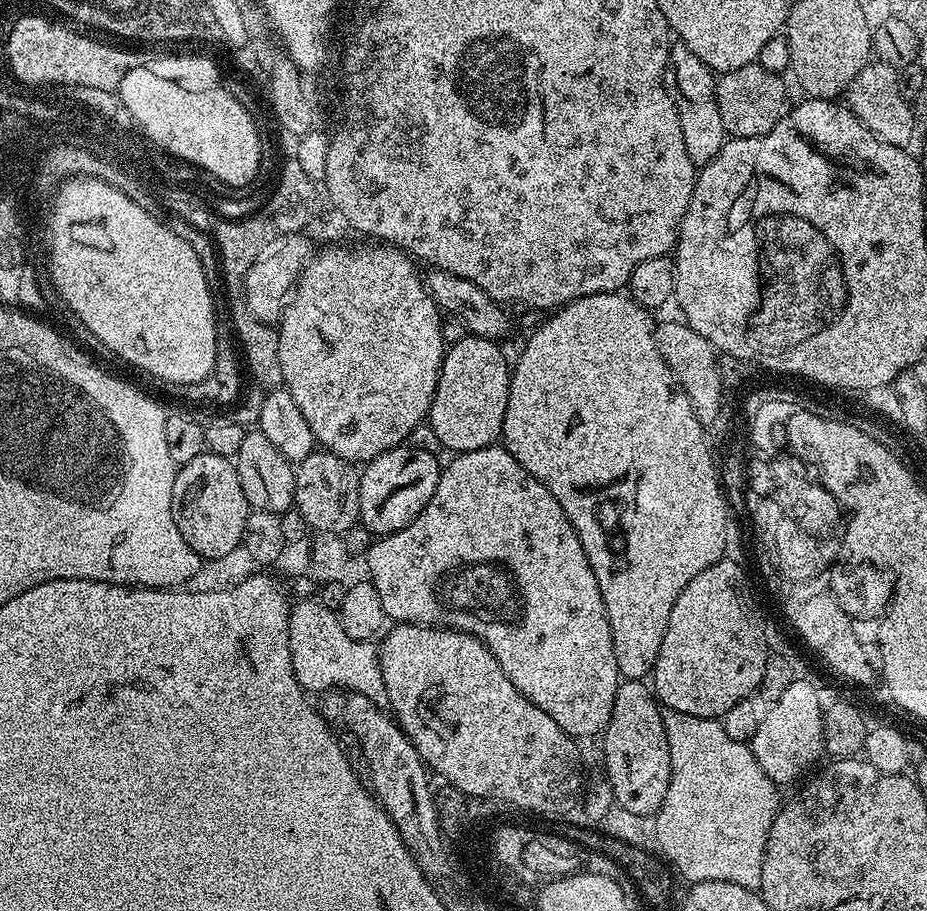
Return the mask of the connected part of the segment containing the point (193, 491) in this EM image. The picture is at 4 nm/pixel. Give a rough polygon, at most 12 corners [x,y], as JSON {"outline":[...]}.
{"outline":[[205,450],[177,467],[174,526],[220,560],[249,511],[231,459]]}

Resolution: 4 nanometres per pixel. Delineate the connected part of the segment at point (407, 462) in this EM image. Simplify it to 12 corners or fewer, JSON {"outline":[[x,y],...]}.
{"outline":[[391,448],[360,472],[359,523],[402,530],[434,498],[437,453]]}

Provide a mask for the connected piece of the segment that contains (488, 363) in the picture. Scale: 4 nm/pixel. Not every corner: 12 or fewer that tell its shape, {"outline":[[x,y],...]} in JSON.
{"outline":[[465,334],[426,422],[459,454],[501,439],[510,360]]}

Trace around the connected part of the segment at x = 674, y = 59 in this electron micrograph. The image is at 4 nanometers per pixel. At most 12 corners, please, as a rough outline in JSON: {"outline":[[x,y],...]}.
{"outline":[[687,46],[669,47],[664,84],[698,166],[728,138],[716,76]]}

